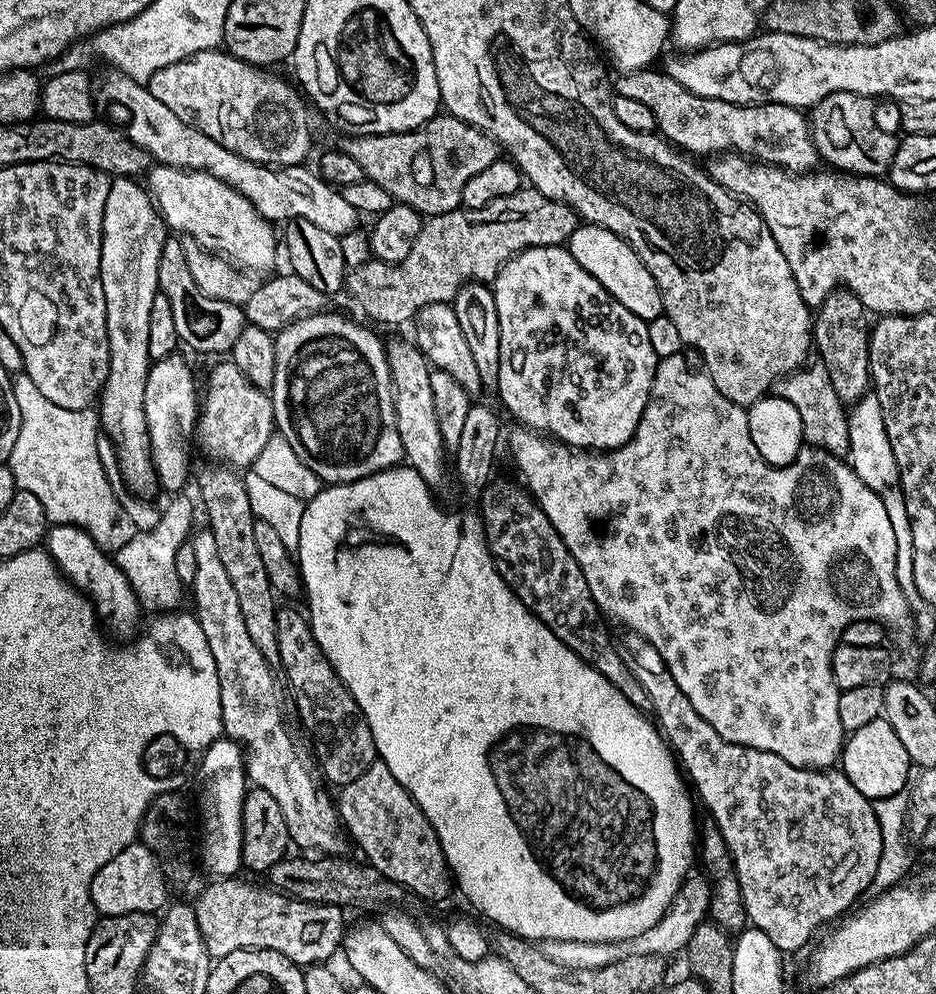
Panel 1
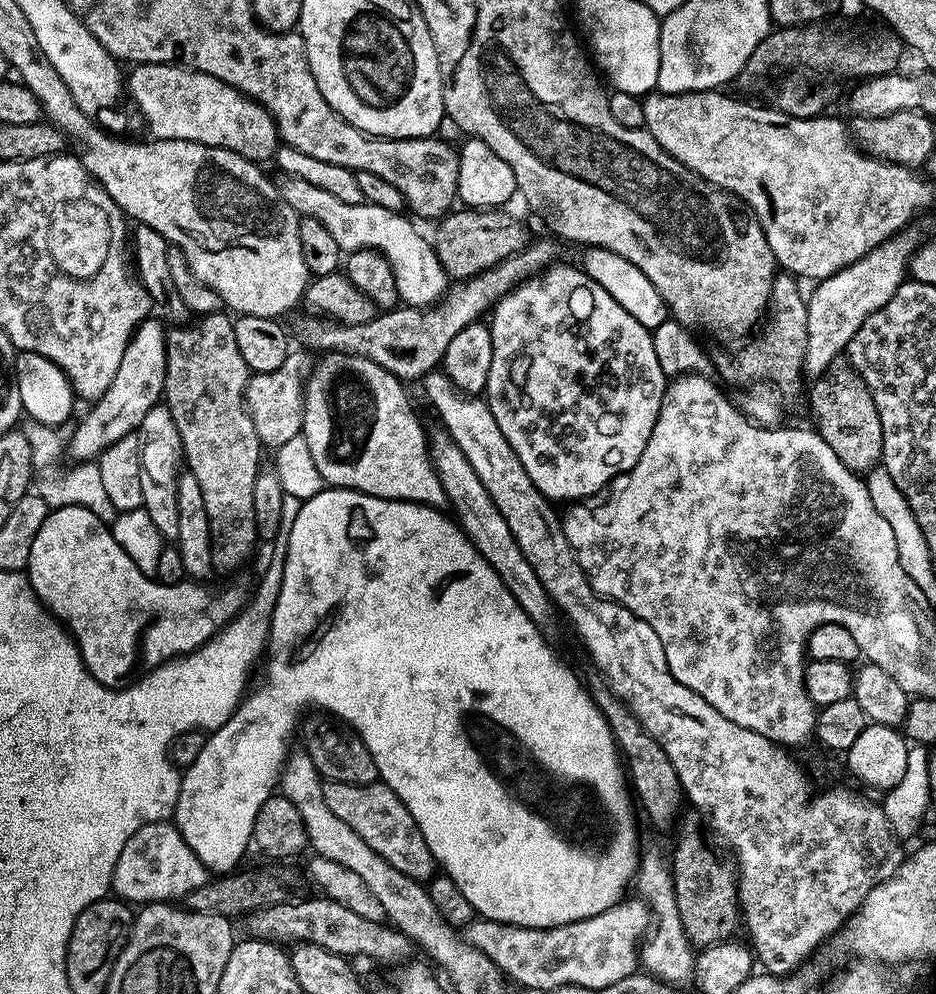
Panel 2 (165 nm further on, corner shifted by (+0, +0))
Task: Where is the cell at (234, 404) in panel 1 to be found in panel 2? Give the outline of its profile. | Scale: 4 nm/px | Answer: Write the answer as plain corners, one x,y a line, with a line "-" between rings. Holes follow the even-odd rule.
289,351
286,362
282,362
278,370
249,375
244,391
244,403
248,405
261,445
268,447
269,444
272,450
280,448
282,442
290,442
290,438
301,435
304,427
304,382
314,367
314,360
307,351
299,351

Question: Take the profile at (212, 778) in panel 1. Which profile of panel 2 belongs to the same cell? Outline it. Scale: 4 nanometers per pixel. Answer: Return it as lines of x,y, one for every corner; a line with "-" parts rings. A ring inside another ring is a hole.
331,486
314,494
314,498
303,501
290,530
282,590
278,590
278,602
274,602
266,645
268,661
264,664
264,681
245,695
235,714
205,739
202,754
198,754
197,760
183,769
174,817
176,829
182,834
186,846
198,854
211,873
227,874
233,871
239,865
236,863
243,858
244,851
252,844
254,818
258,818
262,802
277,791
280,773
293,747
292,735
296,732
300,711
317,704
324,711
321,713
331,714
362,738
366,750
370,750
374,758
377,777
386,787
394,790
406,810
410,810
443,875
454,878
458,890
466,894
470,906
474,906
483,919
517,924
523,928
553,928
559,924
578,922
582,918
594,918
594,914
602,914
625,899
624,891
635,881
636,869
640,867
642,847
636,837
636,816
632,813
634,800
626,783
622,753
602,710
592,701
586,684
556,657
555,650
540,637
543,636
542,629
529,618
526,610
522,610
522,606
518,606
518,602
514,602
514,594
506,590
502,578
498,578
490,562
478,554
459,523
451,515
444,514
439,508
415,504
413,500
387,500
356,492
352,488

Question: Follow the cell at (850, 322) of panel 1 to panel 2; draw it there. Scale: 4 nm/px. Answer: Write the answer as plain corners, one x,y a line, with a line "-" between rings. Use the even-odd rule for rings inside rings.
840,362
825,370
822,375
811,381
812,389
808,392
808,404
812,407
814,431
842,458
842,466
857,474
867,474
881,463
884,455
884,435
882,434
882,418
878,418
878,406
874,406
874,398
866,386
866,382
847,363

